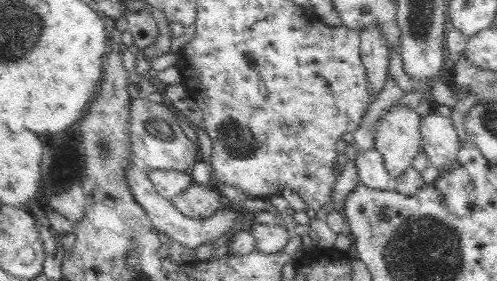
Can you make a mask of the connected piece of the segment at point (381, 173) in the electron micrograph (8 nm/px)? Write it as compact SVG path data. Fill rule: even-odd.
M362 150L355 152L358 182L367 188L387 192L390 178L384 165L383 157L378 150Z

